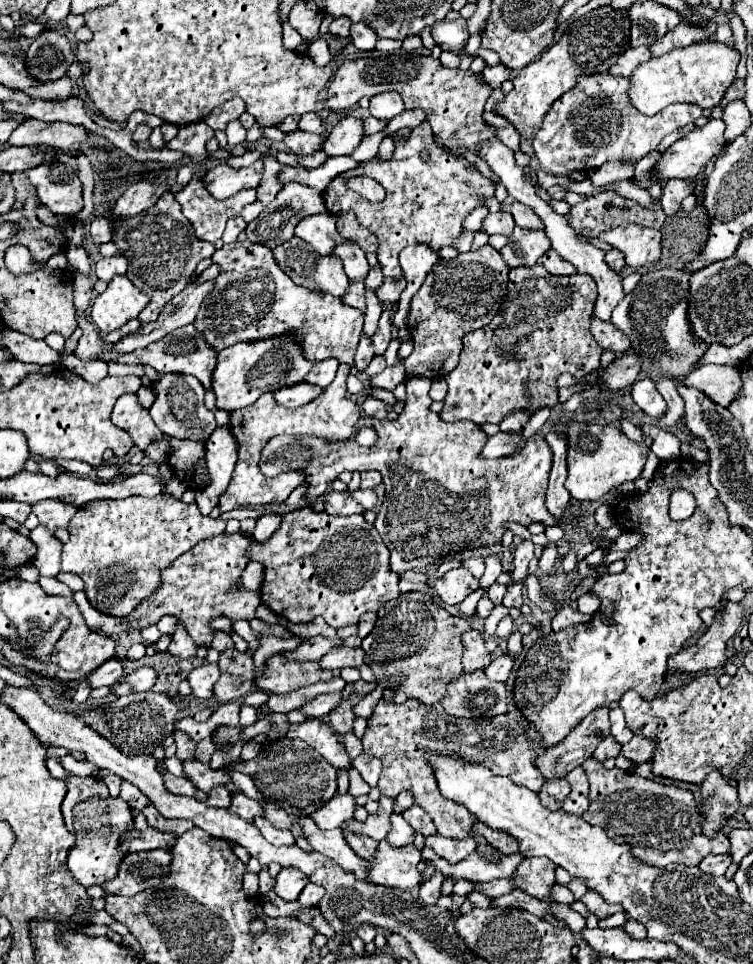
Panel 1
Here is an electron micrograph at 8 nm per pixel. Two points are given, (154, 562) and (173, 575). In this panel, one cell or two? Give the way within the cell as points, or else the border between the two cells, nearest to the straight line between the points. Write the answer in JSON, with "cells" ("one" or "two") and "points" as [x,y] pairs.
{"cells":"two","points":[[141,601],[151,597],[159,589],[161,571],[171,566],[176,558],[179,558],[184,552],[191,550],[197,544]]}

